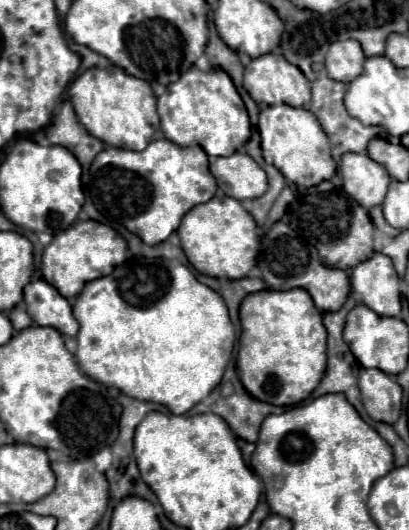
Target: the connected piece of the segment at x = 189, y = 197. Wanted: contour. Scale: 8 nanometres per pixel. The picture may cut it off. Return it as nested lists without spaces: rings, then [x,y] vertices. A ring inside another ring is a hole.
[[[158,139],[150,141],[150,145],[144,151],[128,151],[128,149],[118,149],[118,147],[108,147],[96,155],[90,167],[94,185],[100,193],[100,199],[104,201],[104,207],[108,215],[122,223],[130,233],[138,235],[146,245],[158,245],[168,239],[172,231],[178,229],[180,219],[200,203],[206,203],[214,197],[216,193],[216,179],[208,169],[208,155],[204,153],[202,147],[192,145],[192,147],[178,147],[176,143],[168,139]]]

